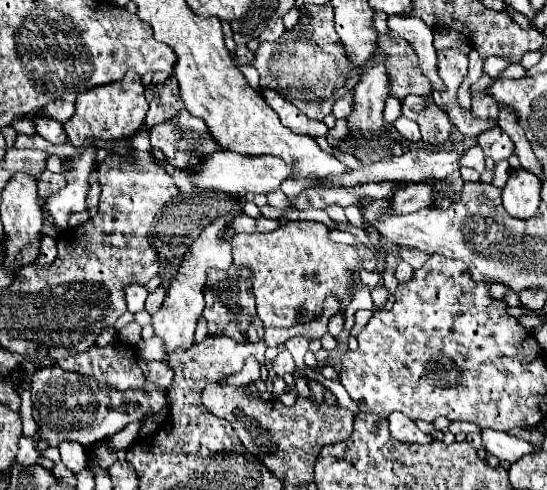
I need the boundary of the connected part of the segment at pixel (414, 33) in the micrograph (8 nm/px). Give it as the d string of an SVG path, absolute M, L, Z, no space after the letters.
M390 16L388 26L392 32L396 32L400 38L404 38L416 50L420 70L430 80L432 90L442 92L444 82L436 70L436 50L432 46L432 30L420 18L412 18L412 16L408 16L408 18Z

